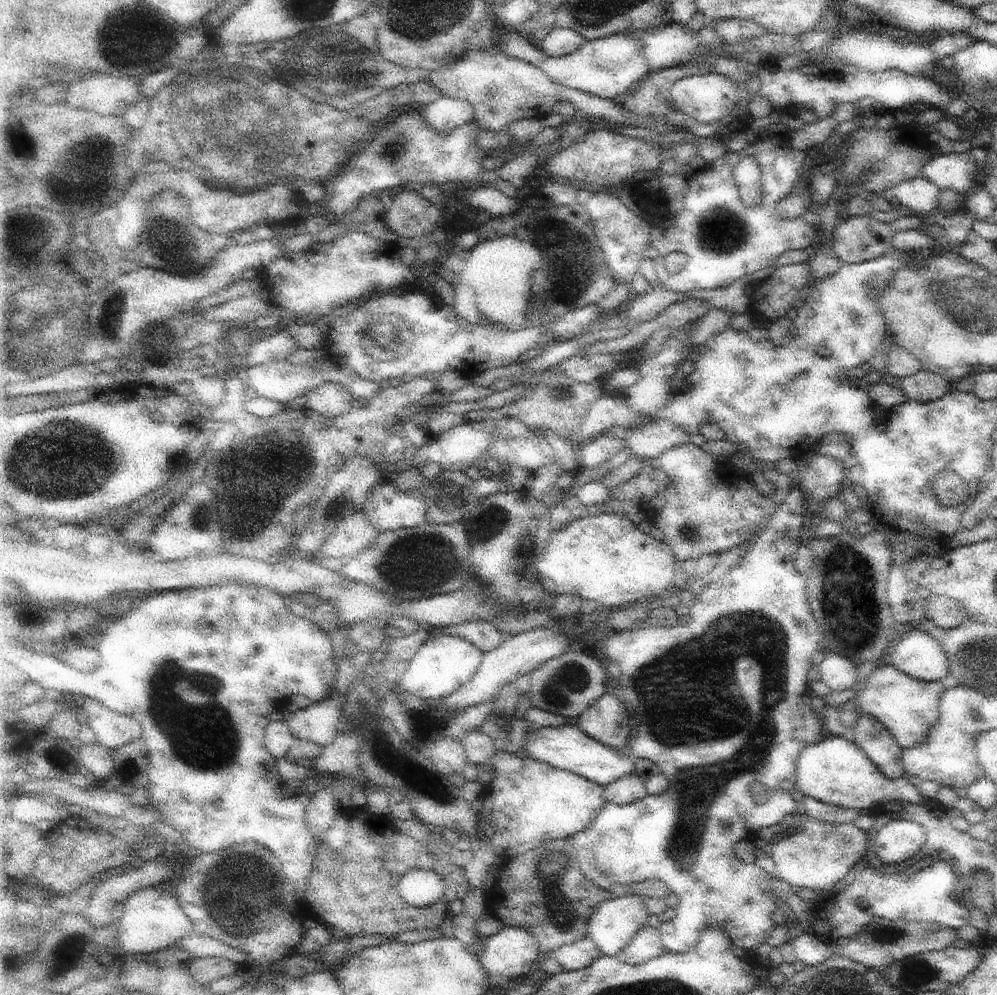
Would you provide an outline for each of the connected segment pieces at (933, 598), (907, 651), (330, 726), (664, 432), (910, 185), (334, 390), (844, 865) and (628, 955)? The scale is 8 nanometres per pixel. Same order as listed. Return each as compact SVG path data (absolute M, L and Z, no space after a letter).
M929 594L925 619L933 620L944 631L960 626L970 619L968 609L956 599L946 595Z
M911 630L890 650L890 661L912 678L940 681L949 675L948 657L934 633Z
M334 696L314 702L305 709L297 710L286 718L293 737L329 747L339 735L343 704Z
M666 419L650 422L648 425L636 426L628 432L624 442L631 456L642 459L657 459L669 448L691 442L686 429Z
M926 177L903 180L892 190L896 203L917 212L918 216L929 216L938 211L941 190Z
M326 381L313 388L305 397L308 408L329 419L348 414L354 402L352 393L346 385L332 381Z
M808 818L802 830L788 838L776 840L769 854L775 862L779 875L793 887L802 886L820 890L830 890L848 874L854 874L860 867L867 851L866 831L855 823L826 824Z
M645 926L616 957L629 965L641 965L665 952L668 950L660 931L655 927Z

